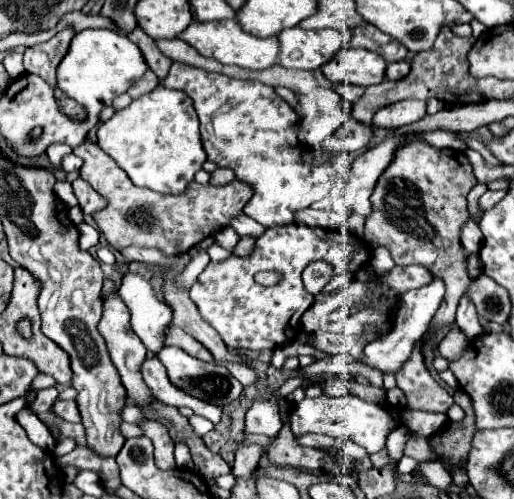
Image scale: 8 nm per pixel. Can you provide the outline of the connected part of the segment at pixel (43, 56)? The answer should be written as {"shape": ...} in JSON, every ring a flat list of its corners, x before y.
{"shape":[[64,30,64,32,58,32,54,38,50,38,44,44,36,44,36,46,26,48,26,52,24,52,26,72,38,74,46,82,54,84,56,82,56,66,60,64,60,60,68,52,72,36,74,36,72,30]]}

